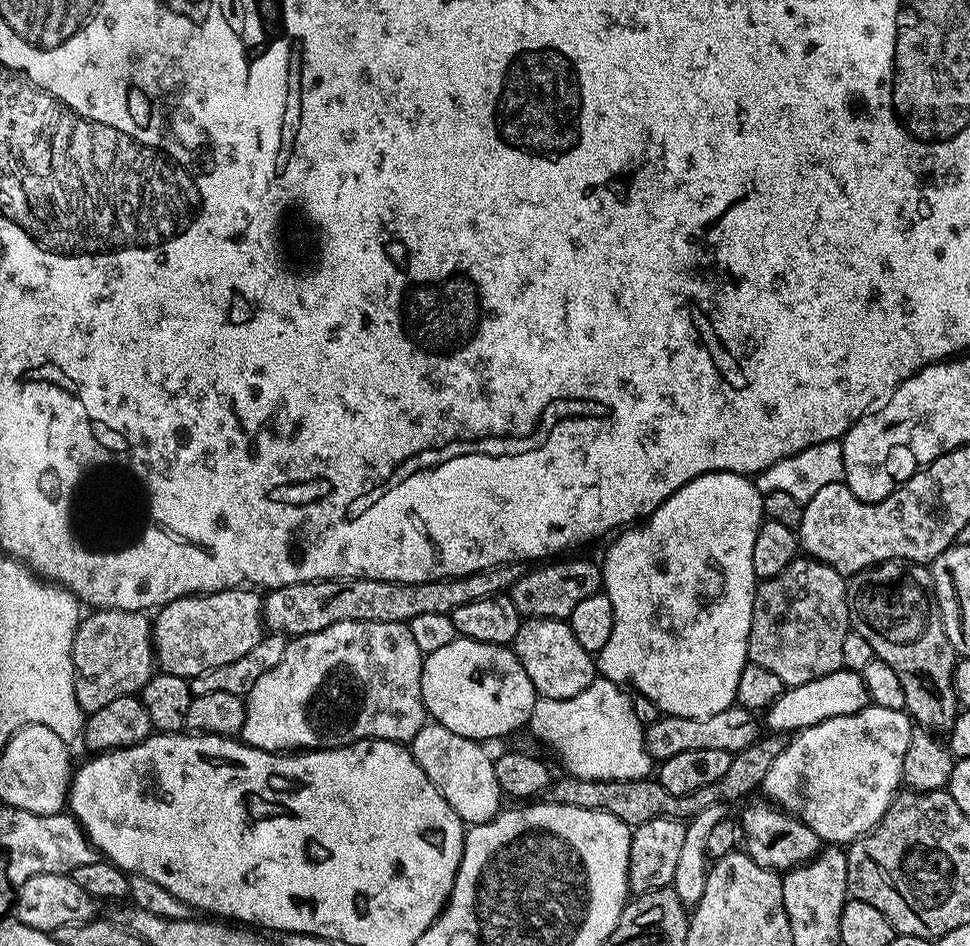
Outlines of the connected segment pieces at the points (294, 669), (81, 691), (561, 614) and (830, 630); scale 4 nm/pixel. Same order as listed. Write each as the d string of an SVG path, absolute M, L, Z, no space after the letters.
M343 620L326 626L326 630L289 639L282 662L274 670L266 670L249 690L244 702L246 722L239 739L251 748L281 754L341 748L355 740L394 740L407 745L426 722L422 698L424 658L408 625L399 622Z
M102 608L89 613L81 619L74 634L72 651L76 697L86 714L102 710L114 698L137 695L158 668L152 646L152 620L144 612Z
M560 558L555 562L544 562L533 570L525 571L522 578L518 578L518 582L513 584L510 589L510 595L514 606L518 606L521 617L531 618L533 620L567 620L571 616L574 606L578 606L578 602L582 602L582 598L590 598L602 588L602 568L599 563L596 564L592 560L564 560L568 558Z
M797 558L782 574L756 585L748 660L773 671L785 687L806 684L843 667L842 641L849 630L845 573L820 560Z

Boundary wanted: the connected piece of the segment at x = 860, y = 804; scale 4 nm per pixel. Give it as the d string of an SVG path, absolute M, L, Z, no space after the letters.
M867 706L861 712L854 714L846 714L842 717L827 718L825 721L818 722L809 728L797 731L795 735L787 741L785 748L778 757L774 758L773 764L769 768L762 783L762 792L769 801L775 802L785 812L792 816L798 817L806 826L810 826L810 830L814 830L814 834L818 834L818 838L828 846L847 846L854 840L871 832L875 828L878 821L884 817L886 810L896 799L902 788L904 775L902 774L902 762L906 758L906 746L910 746L912 734L914 731L914 721L907 711L904 710L886 710L885 708L877 708L875 706Z

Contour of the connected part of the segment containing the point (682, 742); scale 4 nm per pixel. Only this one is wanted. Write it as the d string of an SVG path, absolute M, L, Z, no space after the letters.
M739 706L721 710L706 718L661 715L656 719L660 720L654 721L652 725L649 723L644 729L644 745L656 762L674 758L674 754L682 754L685 750L726 750L735 754L762 736L762 724L757 713Z

